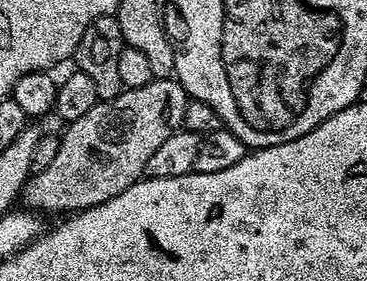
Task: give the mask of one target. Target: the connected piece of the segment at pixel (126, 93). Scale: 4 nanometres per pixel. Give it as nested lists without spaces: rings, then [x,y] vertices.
[[[171,77],[152,79],[145,87],[124,89],[111,101],[98,101],[93,111],[64,128],[67,130],[59,137],[57,156],[45,171],[28,179],[21,194],[22,204],[43,215],[70,215],[121,195],[146,174],[146,164],[157,147],[182,126],[188,102],[181,83]]]

